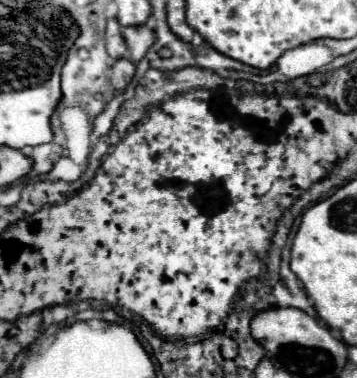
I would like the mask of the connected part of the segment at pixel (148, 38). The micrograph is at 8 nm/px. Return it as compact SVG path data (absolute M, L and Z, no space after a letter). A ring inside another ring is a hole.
M148 25L124 27L122 35L124 35L126 45L128 45L130 61L134 61L134 63L138 63L146 55L146 51L154 45L154 41L156 41L156 33Z

